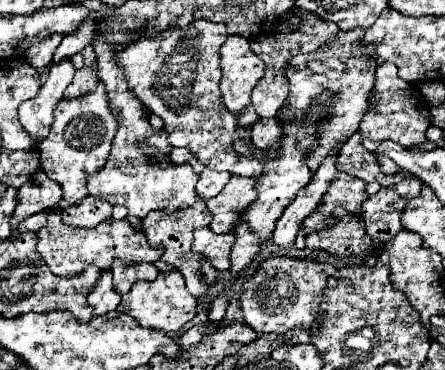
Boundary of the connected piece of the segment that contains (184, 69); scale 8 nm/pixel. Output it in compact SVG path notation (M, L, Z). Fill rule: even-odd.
M195 20L187 28L167 28L163 36L151 36L151 40L141 38L131 44L125 52L119 54L119 64L125 68L125 76L129 88L137 94L137 98L147 106L153 114L163 118L165 128L169 132L171 146L189 148L207 168L211 170L227 170L239 176L259 178L263 172L263 152L251 144L251 156L239 156L231 144L235 138L237 120L229 114L229 110L221 104L221 68L219 68L219 48L227 40L225 24L215 24L209 20Z

